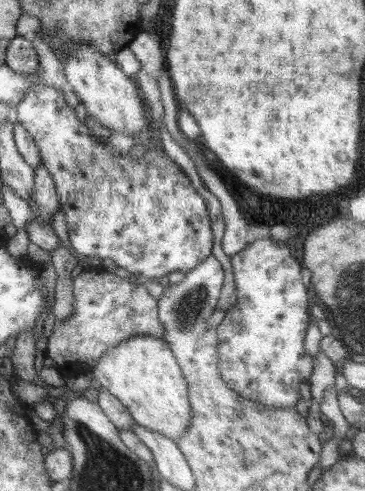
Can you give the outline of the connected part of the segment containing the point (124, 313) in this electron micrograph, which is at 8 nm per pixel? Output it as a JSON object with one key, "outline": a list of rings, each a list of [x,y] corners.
{"outline":[[[86,271],[73,280],[73,314],[57,323],[48,335],[47,357],[51,357],[60,373],[82,374],[121,341],[132,336],[147,335],[163,340],[157,300],[144,284],[132,284],[114,272]]]}

